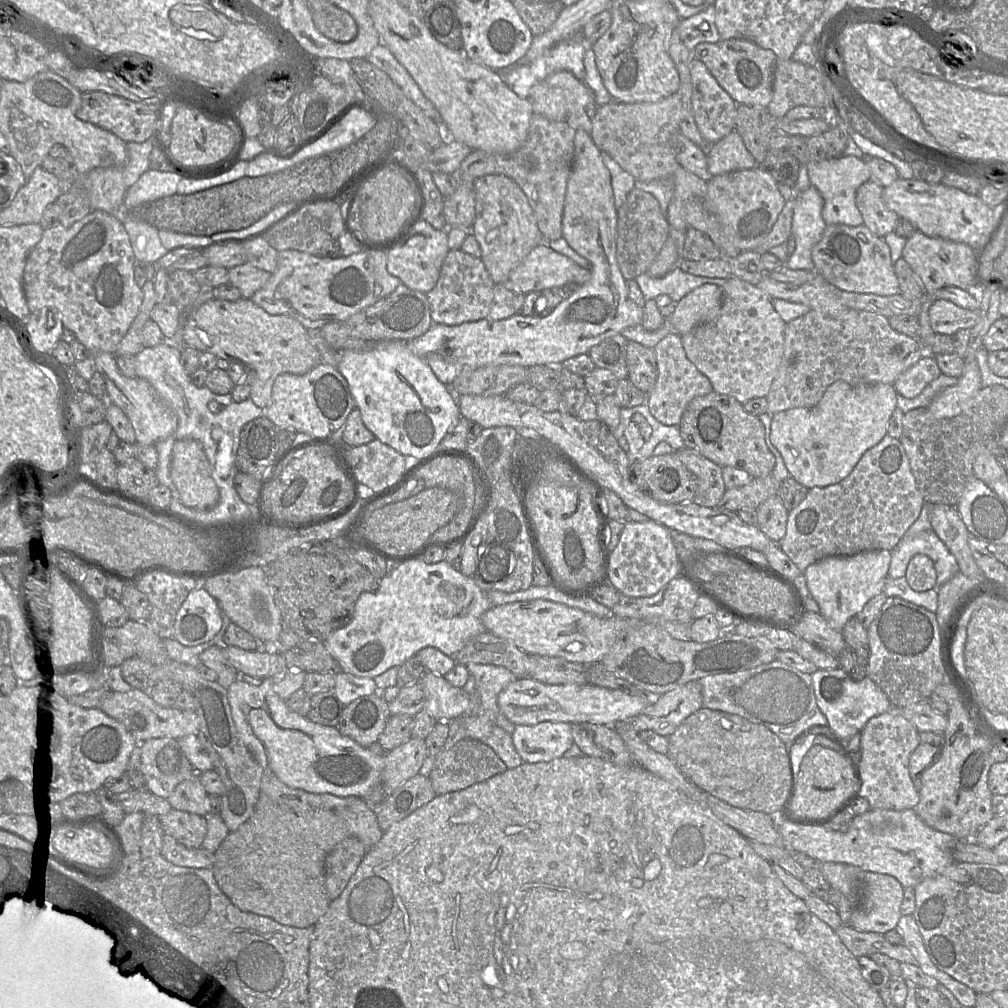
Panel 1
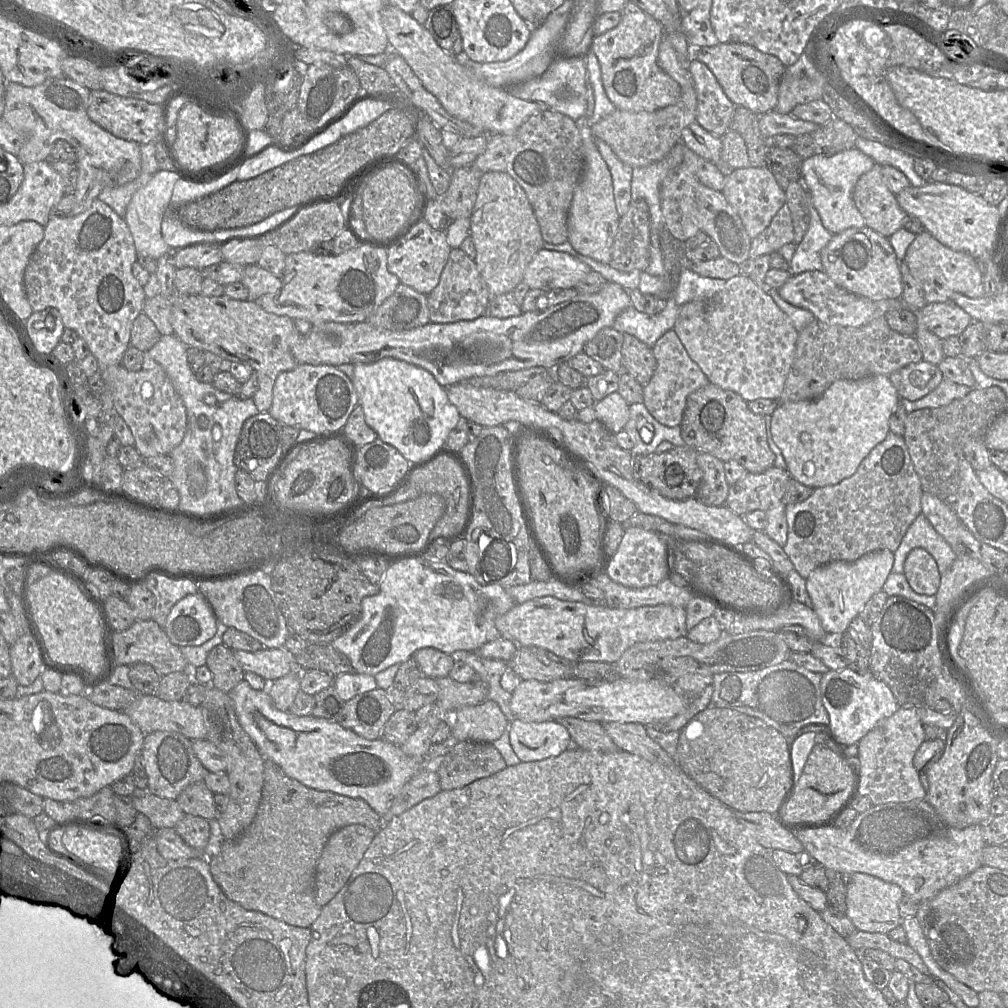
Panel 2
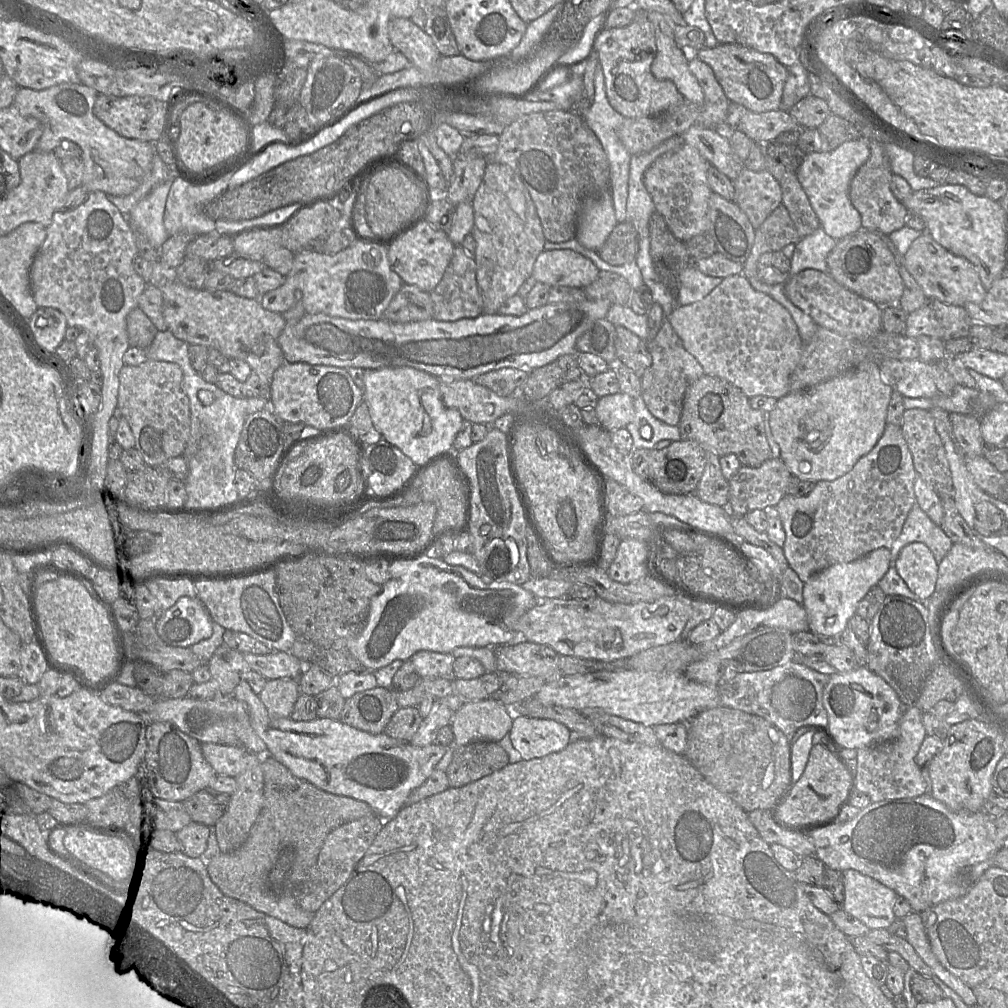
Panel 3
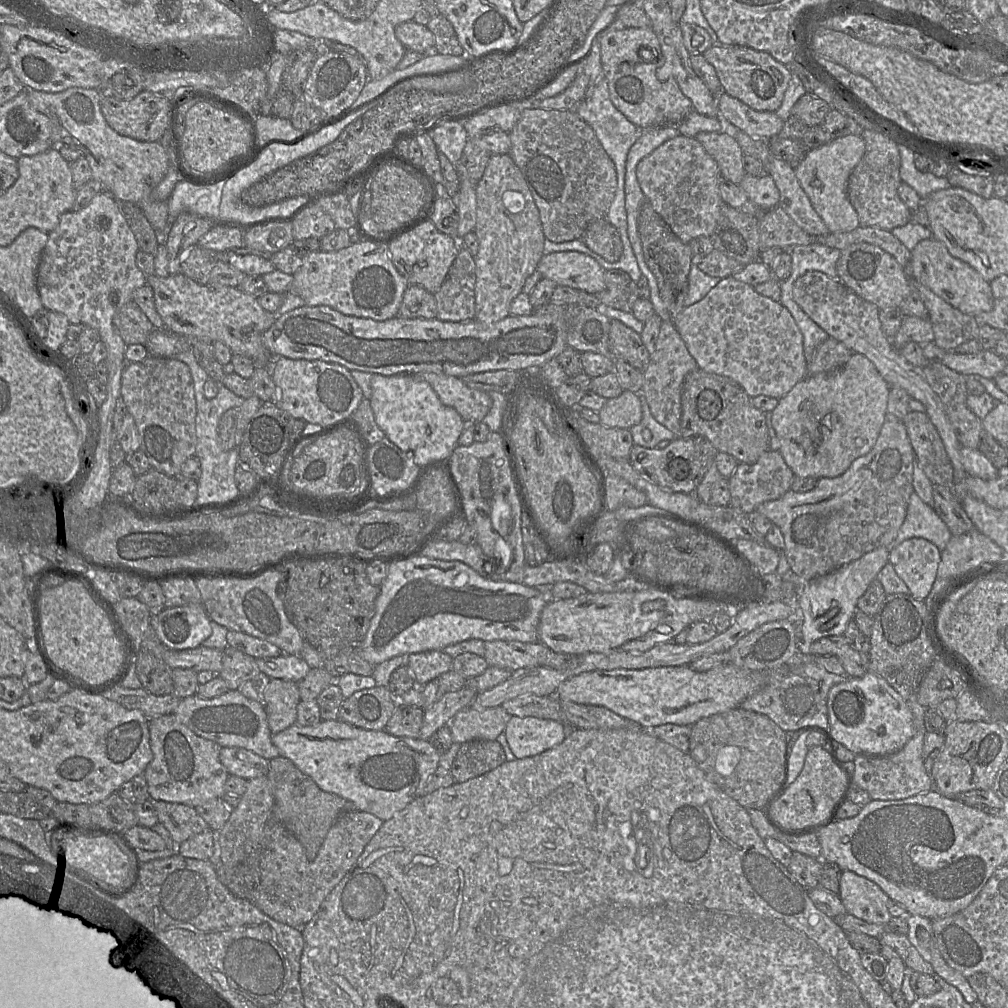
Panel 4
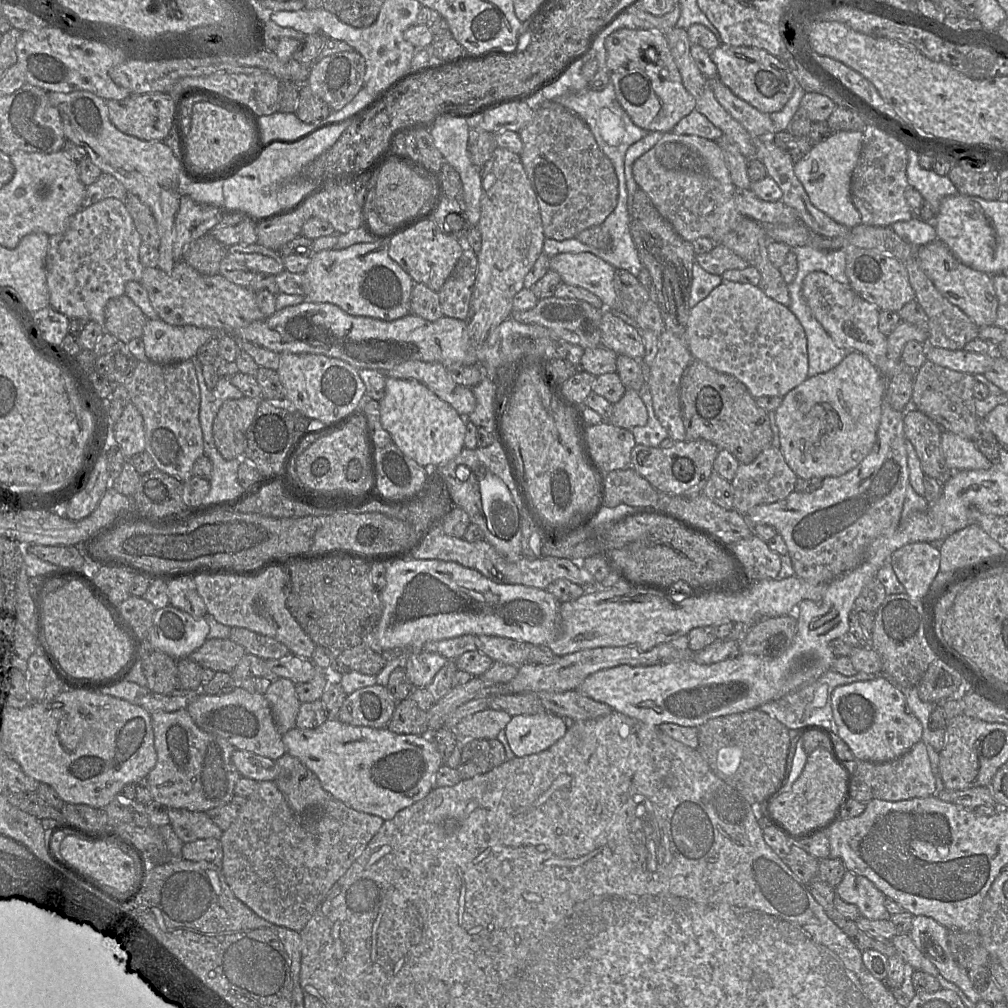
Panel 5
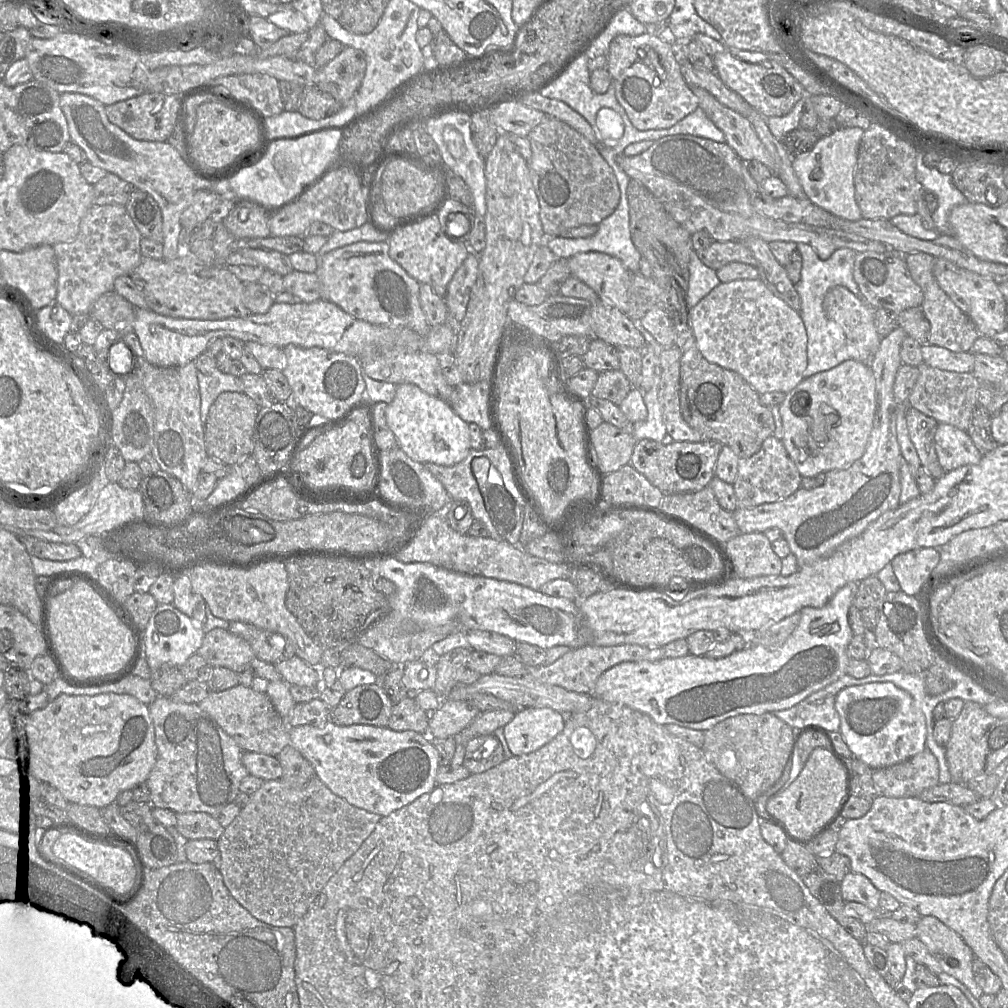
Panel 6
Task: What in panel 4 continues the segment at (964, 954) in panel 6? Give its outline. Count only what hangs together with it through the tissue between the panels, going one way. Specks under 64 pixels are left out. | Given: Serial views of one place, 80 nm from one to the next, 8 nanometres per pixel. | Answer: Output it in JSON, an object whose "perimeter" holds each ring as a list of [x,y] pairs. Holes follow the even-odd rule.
{"perimeter":[[[910,915],[907,922],[909,927],[907,936],[910,943],[932,965],[935,972],[956,987],[968,1003],[973,1004],[978,1001],[977,994],[970,986],[968,979],[950,967],[942,957],[933,932],[932,920],[919,915]]]}

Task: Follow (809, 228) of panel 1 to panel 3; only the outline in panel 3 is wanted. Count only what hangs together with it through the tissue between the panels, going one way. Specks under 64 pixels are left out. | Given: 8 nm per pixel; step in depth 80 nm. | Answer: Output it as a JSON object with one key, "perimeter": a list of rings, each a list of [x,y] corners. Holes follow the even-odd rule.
{"perimeter":[[[821,226],[810,235],[802,238],[795,246],[789,277],[806,269],[829,273],[827,257],[836,244],[837,240],[828,236]]]}

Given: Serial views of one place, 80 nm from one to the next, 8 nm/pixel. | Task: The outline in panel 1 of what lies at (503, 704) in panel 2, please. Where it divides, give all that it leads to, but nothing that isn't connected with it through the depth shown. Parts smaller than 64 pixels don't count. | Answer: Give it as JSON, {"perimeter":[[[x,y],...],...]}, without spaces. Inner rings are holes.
{"perimeter":[[[468,663],[466,667],[469,678],[462,689],[471,697],[475,694],[476,685],[482,709],[492,712],[495,724],[512,735],[516,725],[502,713],[497,699],[500,692],[517,677],[503,666]]]}

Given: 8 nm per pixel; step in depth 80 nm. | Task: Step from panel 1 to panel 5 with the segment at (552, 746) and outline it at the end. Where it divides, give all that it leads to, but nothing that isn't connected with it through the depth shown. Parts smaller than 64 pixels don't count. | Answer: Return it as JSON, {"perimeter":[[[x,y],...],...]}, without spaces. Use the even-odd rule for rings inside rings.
{"perimeter":[[[550,712],[513,716],[505,728],[507,740],[516,757],[542,752],[567,732],[564,719]]]}

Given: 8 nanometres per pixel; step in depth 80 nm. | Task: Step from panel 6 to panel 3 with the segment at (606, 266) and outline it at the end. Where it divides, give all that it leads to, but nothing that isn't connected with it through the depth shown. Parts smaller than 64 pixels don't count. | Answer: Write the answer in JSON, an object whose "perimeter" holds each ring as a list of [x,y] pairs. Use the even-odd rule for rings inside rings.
{"perimeter":[[[543,250],[537,257],[532,276],[550,287],[585,288],[600,270],[587,257],[572,250]]]}

